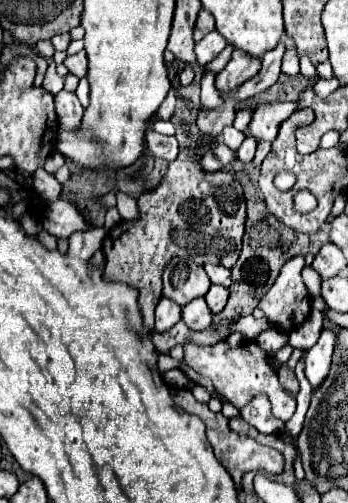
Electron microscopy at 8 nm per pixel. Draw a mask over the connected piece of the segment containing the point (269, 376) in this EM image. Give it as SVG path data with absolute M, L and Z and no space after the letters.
M244 340L240 346L232 348L228 346L228 342L220 342L216 346L198 346L192 342L184 344L184 362L194 368L198 374L210 378L214 382L214 388L230 400L230 404L238 410L256 394L266 394L272 402L272 412L278 420L288 422L296 410L296 396L288 394L280 380L278 374L274 370L274 366L270 364L270 354L266 350L262 350L254 340Z

